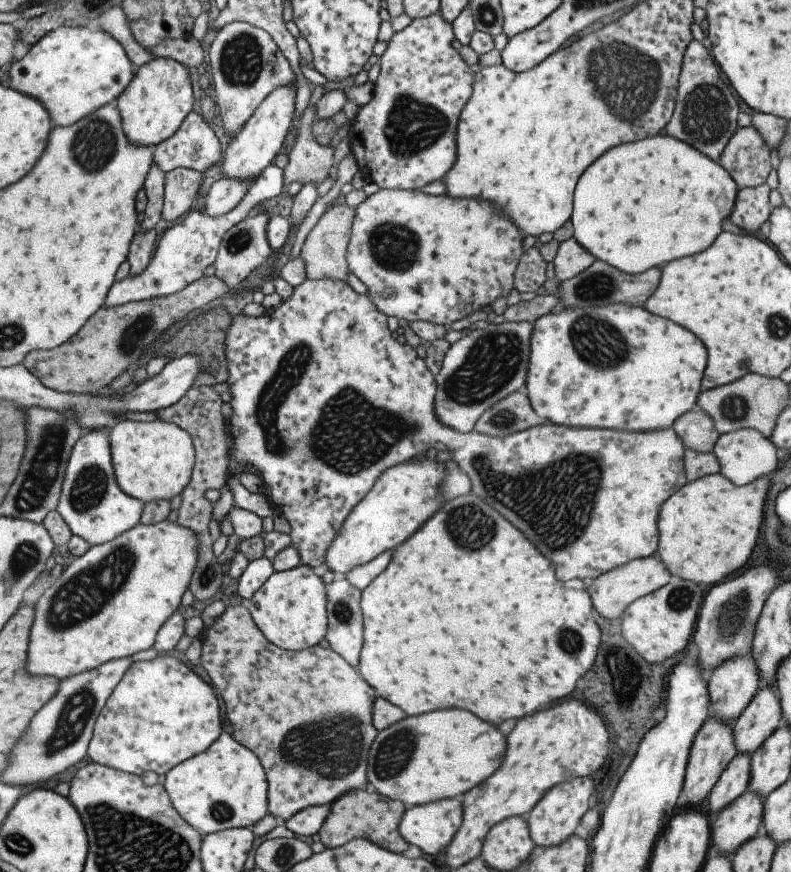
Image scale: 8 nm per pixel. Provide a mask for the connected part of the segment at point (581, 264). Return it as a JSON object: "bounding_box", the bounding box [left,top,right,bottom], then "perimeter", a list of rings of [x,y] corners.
{"bounding_box":[552,237,595,283],"perimeter":[[[570,237],[558,243],[558,249],[552,260],[554,276],[559,283],[562,283],[589,268],[595,259],[573,237]]]}

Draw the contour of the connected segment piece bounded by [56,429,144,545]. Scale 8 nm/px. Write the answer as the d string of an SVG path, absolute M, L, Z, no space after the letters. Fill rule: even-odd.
M107 430L84 432L71 447L56 511L73 535L90 545L114 539L140 522L142 500L127 496L114 479Z

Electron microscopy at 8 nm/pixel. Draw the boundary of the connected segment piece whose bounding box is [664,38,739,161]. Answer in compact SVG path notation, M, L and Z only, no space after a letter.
M692 38L682 56L674 109L669 122L664 126L666 134L686 142L702 155L717 161L727 141L738 128L735 121L737 114L737 100L729 90L729 83L723 82L705 47Z

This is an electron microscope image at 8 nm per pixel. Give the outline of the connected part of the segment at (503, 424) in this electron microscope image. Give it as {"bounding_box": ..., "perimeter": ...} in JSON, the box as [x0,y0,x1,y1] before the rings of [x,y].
{"bounding_box":[472,390,546,437],"perimeter":[[[519,390],[487,408],[475,421],[472,430],[484,435],[503,437],[546,422],[535,414],[524,390]]]}

